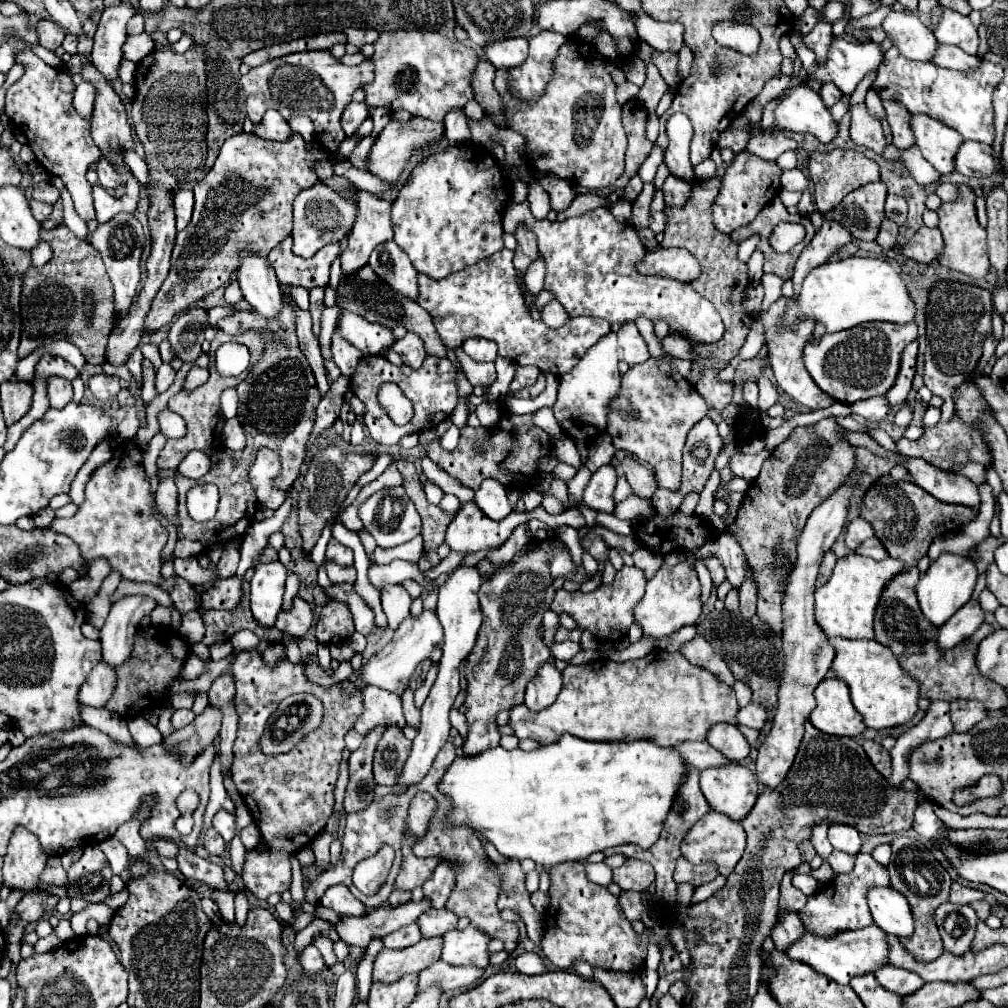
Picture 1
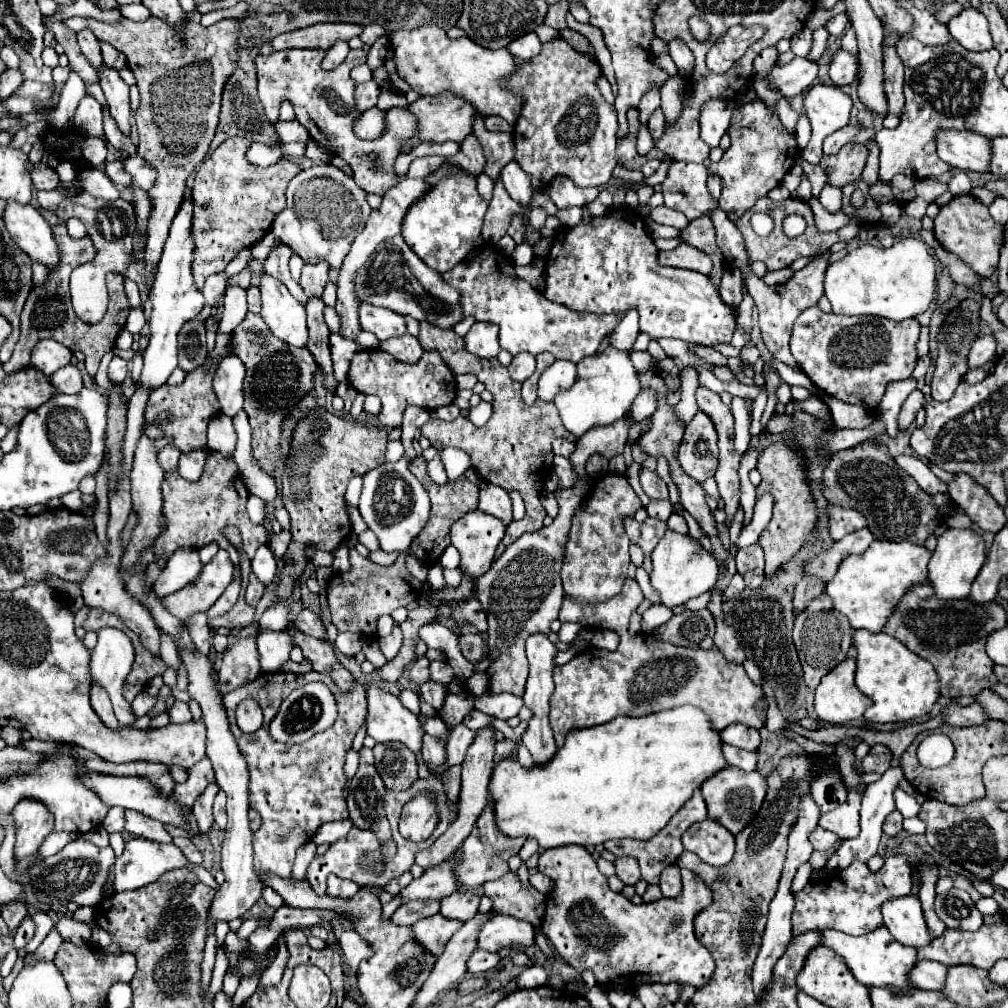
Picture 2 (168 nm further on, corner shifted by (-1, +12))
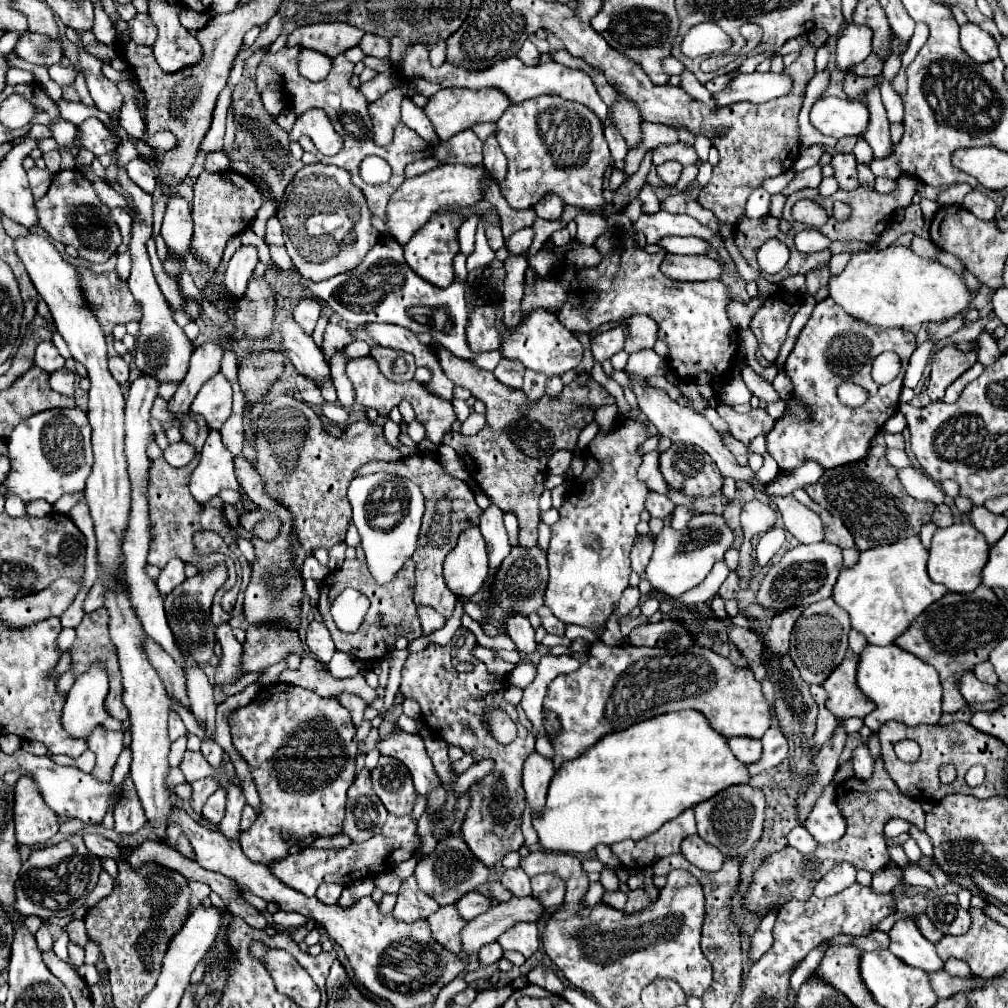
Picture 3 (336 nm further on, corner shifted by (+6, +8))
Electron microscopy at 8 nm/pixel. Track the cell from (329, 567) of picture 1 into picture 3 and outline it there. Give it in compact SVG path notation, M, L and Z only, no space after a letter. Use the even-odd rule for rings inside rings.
M309 555L301 567L303 579L315 579L315 581L323 581L329 573L329 567L323 567L313 555Z

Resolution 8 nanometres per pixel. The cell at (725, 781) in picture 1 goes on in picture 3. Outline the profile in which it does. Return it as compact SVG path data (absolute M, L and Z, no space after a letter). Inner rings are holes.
M749 785L729 787L727 791L715 795L715 799L707 799L707 803L699 803L699 807L695 807L693 811L697 817L699 837L705 843L717 847L725 857L745 855L755 847L755 843L763 835L765 797L759 789L753 789Z

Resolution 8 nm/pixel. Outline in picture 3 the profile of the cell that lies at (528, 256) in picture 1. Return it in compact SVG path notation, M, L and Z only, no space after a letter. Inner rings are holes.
M491 135L483 143L483 165L493 175L495 181L501 183L505 179L505 173L507 173L507 157L503 155L503 151L501 151L495 135Z

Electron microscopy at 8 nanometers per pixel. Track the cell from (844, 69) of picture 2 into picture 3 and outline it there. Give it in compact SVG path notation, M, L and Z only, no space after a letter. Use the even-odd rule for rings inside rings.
M847 25L837 39L837 65L847 71L851 65L861 63L871 53L873 31L865 25Z

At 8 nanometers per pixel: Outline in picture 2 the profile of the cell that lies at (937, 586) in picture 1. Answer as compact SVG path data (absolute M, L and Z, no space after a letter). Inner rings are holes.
M946 529L938 537L936 551L928 563L928 581L936 591L936 597L942 601L948 599L966 599L970 593L970 585L976 579L980 567L984 565L984 541L976 531L968 529Z

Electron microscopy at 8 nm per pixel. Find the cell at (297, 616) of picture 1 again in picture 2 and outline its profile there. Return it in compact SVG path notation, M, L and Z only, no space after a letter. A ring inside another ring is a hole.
M304 607L304 609L298 613L298 617L296 617L296 621L294 621L294 627L296 627L298 631L306 633L306 635L316 637L316 639L326 639L326 629L324 629L324 625L322 625L322 619L320 619L314 611L310 611L308 607Z

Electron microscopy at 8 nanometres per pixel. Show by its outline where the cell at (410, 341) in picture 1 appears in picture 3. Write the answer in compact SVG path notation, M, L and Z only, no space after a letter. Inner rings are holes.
M373 347L371 349L371 357L377 361L381 373L393 381L393 383L405 383L413 379L415 373L415 361L411 359L411 355L407 353L399 353L395 349L387 349L387 347Z

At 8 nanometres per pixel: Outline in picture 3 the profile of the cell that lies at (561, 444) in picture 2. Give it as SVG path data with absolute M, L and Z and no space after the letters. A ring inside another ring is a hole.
M555 451L553 457L549 459L549 473L563 475L569 469L571 457L573 457L573 453L569 453L569 451Z

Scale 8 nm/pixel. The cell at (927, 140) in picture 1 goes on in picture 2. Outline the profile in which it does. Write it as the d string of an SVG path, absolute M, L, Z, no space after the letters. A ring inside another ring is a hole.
M938 129L936 151L938 157L954 169L970 169L978 173L988 171L988 161L990 161L988 139L974 131Z

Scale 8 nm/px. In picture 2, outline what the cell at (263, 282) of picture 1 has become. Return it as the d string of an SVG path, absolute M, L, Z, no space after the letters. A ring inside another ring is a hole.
M268 273L260 277L260 295L262 295L262 319L270 331L296 347L308 343L306 335L306 311L304 307L286 291L286 287Z

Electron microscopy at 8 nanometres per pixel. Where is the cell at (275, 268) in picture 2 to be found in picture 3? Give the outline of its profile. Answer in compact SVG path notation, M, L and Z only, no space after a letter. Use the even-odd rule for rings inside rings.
M275 215L267 221L265 239L267 239L271 245L283 245L283 229L281 229L281 223L279 223L279 219L277 219Z

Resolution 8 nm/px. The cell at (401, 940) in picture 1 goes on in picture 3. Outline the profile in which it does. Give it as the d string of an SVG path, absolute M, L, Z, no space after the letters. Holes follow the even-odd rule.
M409 877L403 881L401 889L399 889L399 899L397 905L393 909L393 915L413 923L415 919L427 919L431 913L435 913L439 909L439 903L435 903L433 897L425 895L419 887L415 877Z

